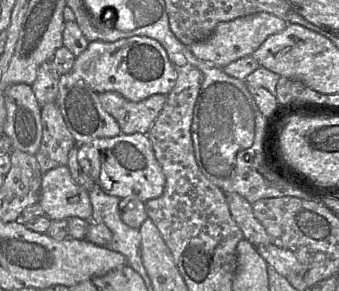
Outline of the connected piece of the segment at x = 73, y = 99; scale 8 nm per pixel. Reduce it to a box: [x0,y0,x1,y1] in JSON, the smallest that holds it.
[55,72,122,144]

